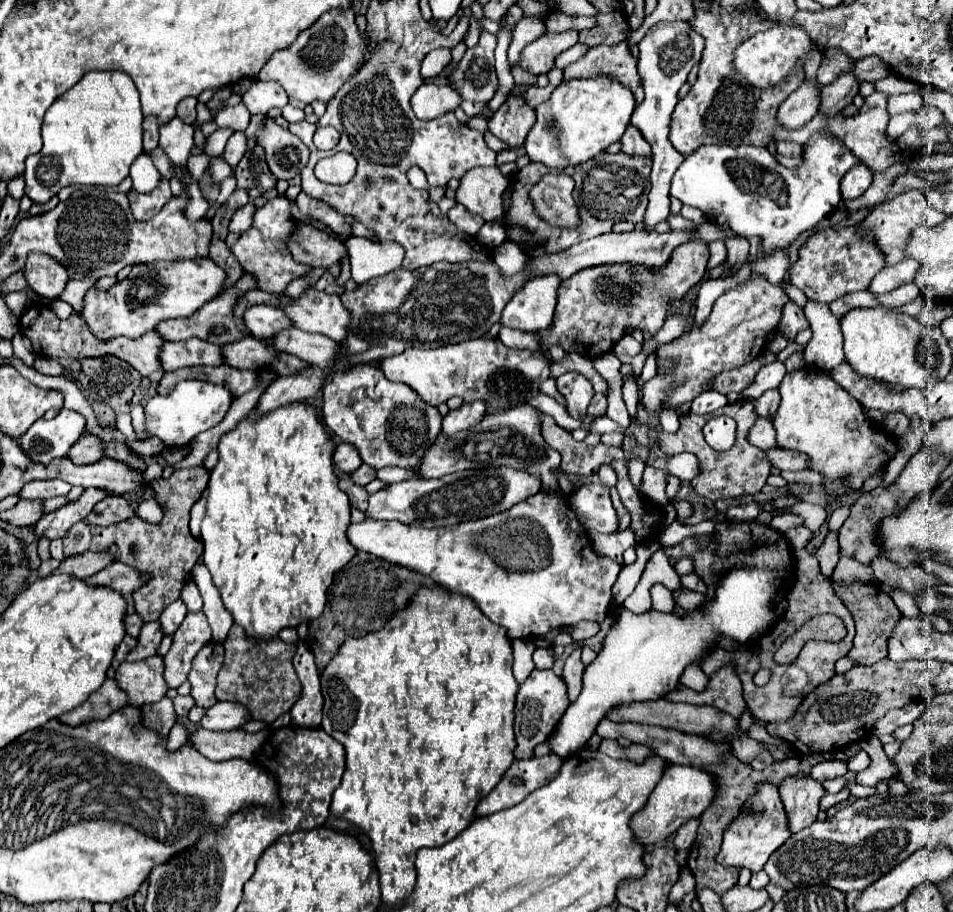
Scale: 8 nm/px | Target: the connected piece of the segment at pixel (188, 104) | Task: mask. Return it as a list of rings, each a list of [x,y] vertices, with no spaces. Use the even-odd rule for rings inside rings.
[[[186,97],[178,103],[178,117],[182,117],[184,123],[192,125],[194,119],[196,119],[196,105],[198,105],[198,99],[196,97]]]

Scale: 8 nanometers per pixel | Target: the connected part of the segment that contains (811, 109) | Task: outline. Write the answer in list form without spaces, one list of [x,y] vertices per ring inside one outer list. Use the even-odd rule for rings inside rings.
[[[804,81],[778,109],[778,123],[786,129],[802,129],[818,111],[818,87]]]

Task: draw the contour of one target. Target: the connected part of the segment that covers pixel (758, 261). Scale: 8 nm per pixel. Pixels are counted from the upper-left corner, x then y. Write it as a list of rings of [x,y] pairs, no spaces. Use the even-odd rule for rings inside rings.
[[[820,133],[820,135],[814,135],[806,149],[804,149],[804,163],[798,167],[798,169],[786,169],[782,165],[778,165],[774,161],[774,157],[770,155],[768,149],[762,149],[762,147],[730,147],[730,145],[702,145],[698,147],[698,151],[694,151],[692,155],[688,155],[684,159],[684,163],[678,167],[678,171],[674,173],[672,177],[672,189],[670,189],[670,195],[674,195],[676,199],[680,199],[684,205],[692,205],[692,207],[698,207],[704,211],[706,219],[710,223],[716,223],[718,227],[730,227],[734,233],[740,233],[740,235],[758,235],[762,237],[762,250],[756,256],[750,257],[745,264],[732,275],[728,277],[722,277],[722,279],[706,279],[702,281],[700,285],[700,291],[698,291],[698,299],[696,299],[696,323],[704,323],[708,313],[712,311],[712,305],[714,301],[726,293],[728,289],[734,289],[736,285],[742,285],[752,275],[760,275],[764,277],[766,281],[770,281],[772,285],[776,287],[782,287],[786,291],[786,295],[800,307],[806,305],[806,295],[802,295],[802,291],[798,291],[798,287],[794,287],[792,283],[786,283],[784,281],[784,275],[790,267],[790,255],[788,255],[788,247],[808,229],[816,227],[822,219],[828,217],[828,213],[832,213],[838,203],[840,203],[840,179],[844,173],[848,173],[852,167],[858,165],[858,159],[846,149],[842,147],[838,141],[830,139],[828,135]],[[752,167],[754,169],[754,185],[750,187],[744,187],[744,185],[738,185],[736,181],[736,173],[740,171],[740,175],[744,175],[744,171]],[[756,173],[760,173],[760,179],[762,179],[762,173],[776,173],[780,177],[780,203],[772,199],[772,195],[764,193],[764,191],[750,191],[750,189],[760,189],[762,187],[762,181],[756,183]]]

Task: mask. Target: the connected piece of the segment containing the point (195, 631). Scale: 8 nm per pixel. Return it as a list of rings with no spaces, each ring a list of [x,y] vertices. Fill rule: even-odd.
[[[202,611],[188,612],[178,633],[174,633],[172,647],[164,657],[168,687],[180,687],[190,673],[194,655],[212,639],[206,615]]]

